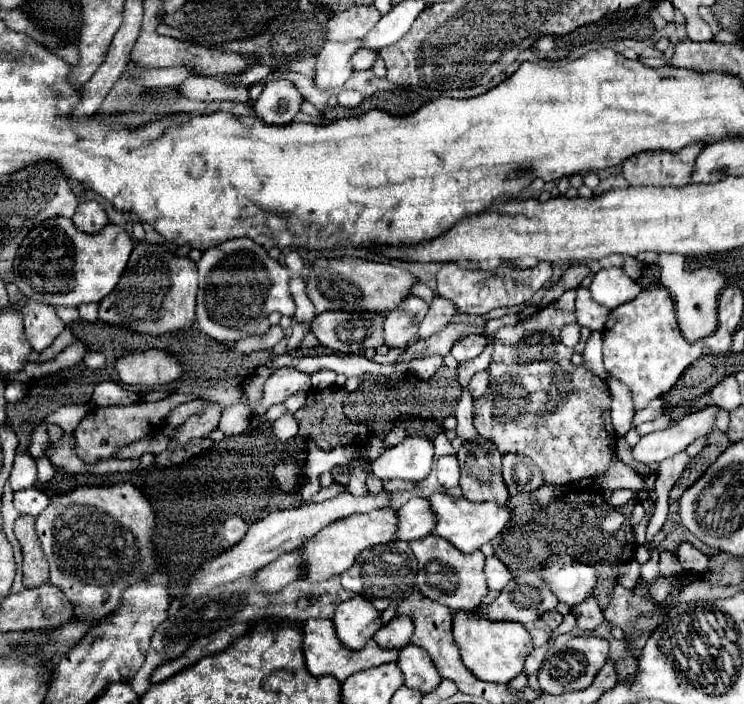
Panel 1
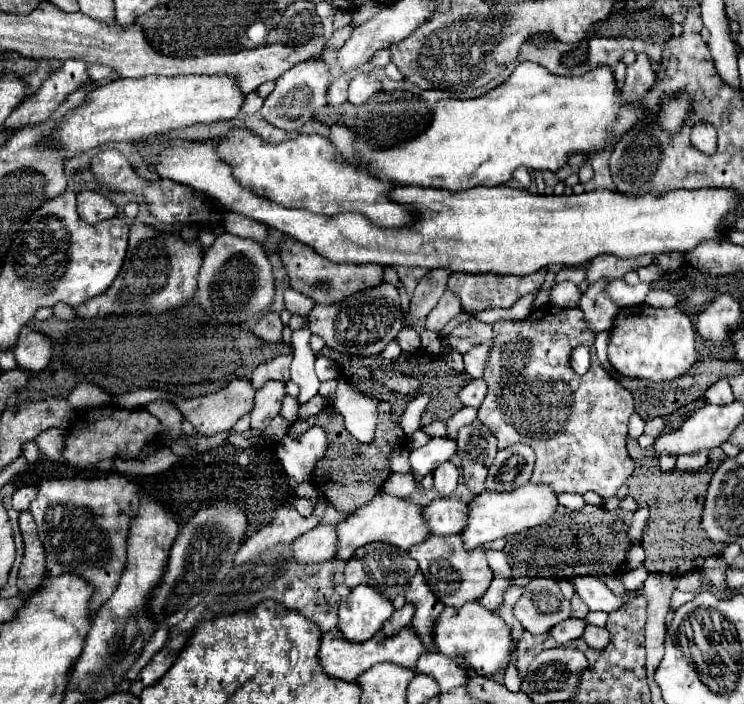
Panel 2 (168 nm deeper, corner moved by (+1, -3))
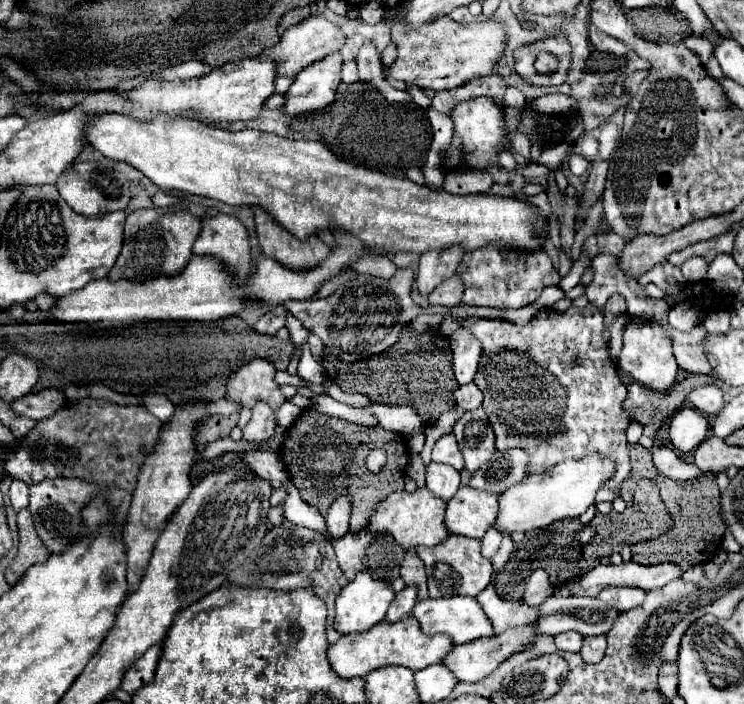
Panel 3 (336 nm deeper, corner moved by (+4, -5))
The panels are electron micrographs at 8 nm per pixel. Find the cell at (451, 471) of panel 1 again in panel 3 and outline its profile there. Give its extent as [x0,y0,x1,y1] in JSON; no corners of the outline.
[427,462,461,500]

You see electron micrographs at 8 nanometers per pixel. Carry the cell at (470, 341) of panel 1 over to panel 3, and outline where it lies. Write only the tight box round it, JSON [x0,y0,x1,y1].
[451,328,481,384]

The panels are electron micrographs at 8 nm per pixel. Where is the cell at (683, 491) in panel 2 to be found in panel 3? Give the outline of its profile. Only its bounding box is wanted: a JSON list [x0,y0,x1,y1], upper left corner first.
[619,444,725,570]

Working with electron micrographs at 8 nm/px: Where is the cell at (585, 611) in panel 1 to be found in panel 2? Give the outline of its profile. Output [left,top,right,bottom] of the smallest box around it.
[582,624,608,650]

